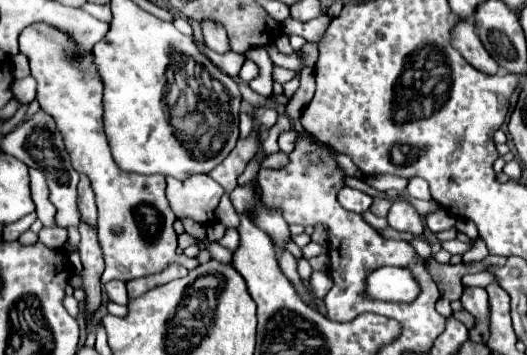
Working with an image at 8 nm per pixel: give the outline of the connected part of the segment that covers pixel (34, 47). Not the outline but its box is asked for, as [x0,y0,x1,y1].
[19,23,199,285]

